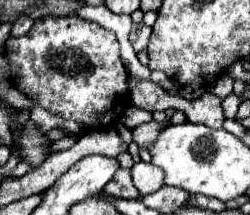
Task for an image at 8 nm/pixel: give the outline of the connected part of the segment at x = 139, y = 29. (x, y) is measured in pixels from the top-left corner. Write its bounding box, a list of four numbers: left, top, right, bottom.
[129,23,151,53]

